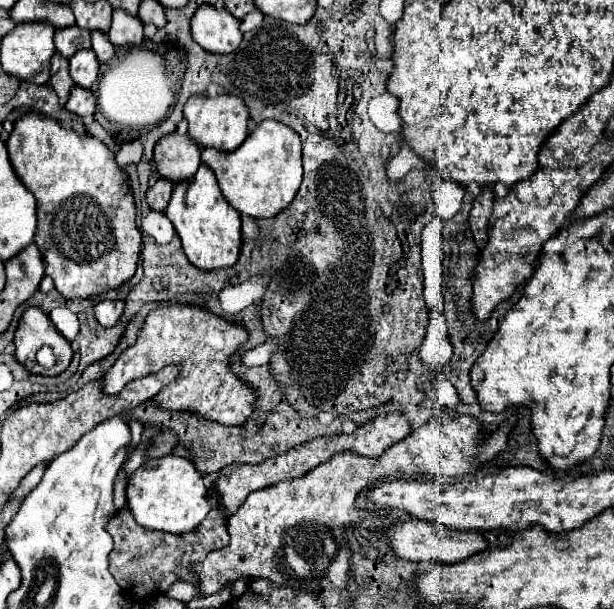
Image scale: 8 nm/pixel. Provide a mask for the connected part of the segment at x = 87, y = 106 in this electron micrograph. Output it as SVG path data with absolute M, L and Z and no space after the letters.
M74 85L74 89L70 91L70 99L66 103L66 109L80 115L80 117L88 117L94 115L94 107L96 107L96 97L90 89L82 89L78 85Z

